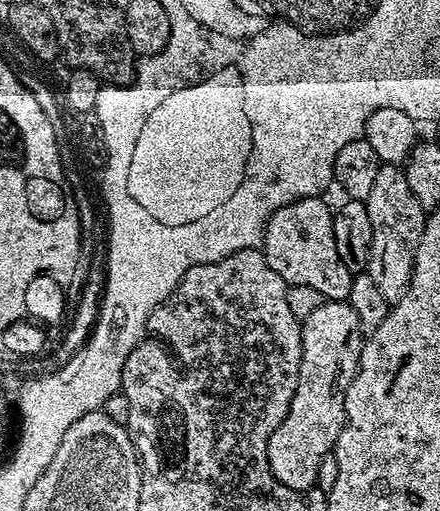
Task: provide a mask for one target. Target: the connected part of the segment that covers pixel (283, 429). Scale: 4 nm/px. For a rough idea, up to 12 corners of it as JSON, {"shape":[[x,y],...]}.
{"shape":[[325,300],[300,326],[270,471],[303,493],[346,424],[364,347],[358,311]]}

